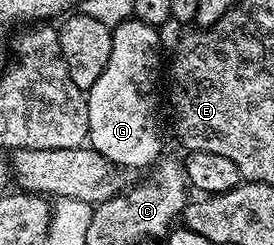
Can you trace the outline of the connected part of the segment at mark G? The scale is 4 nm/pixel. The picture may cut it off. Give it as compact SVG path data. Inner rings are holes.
M136 18L117 25L113 29L111 58L107 58L107 66L103 74L99 74L99 82L95 82L87 93L88 147L126 170L148 169L163 156L161 124L157 121L157 79L163 76L161 34L158 29Z

